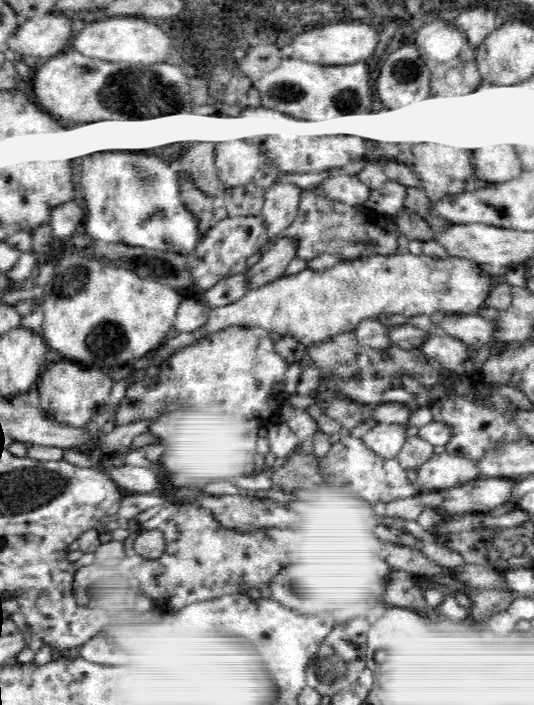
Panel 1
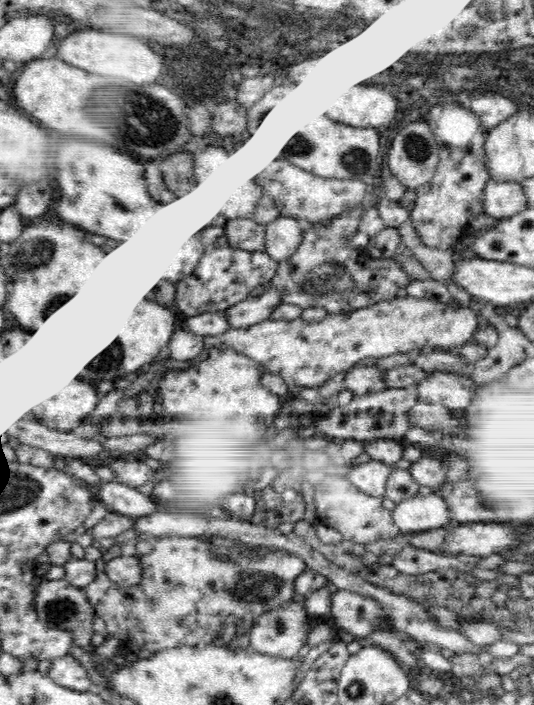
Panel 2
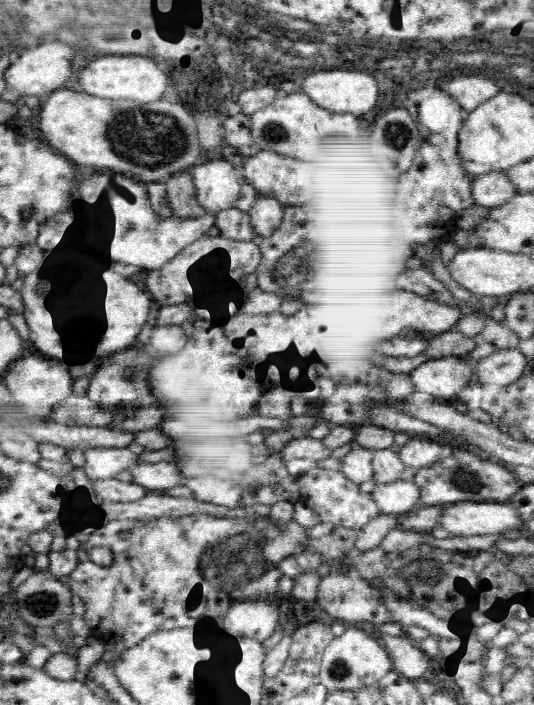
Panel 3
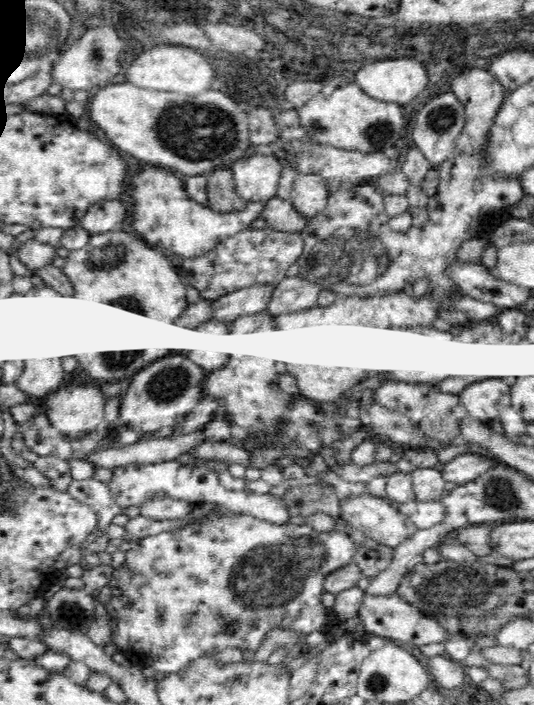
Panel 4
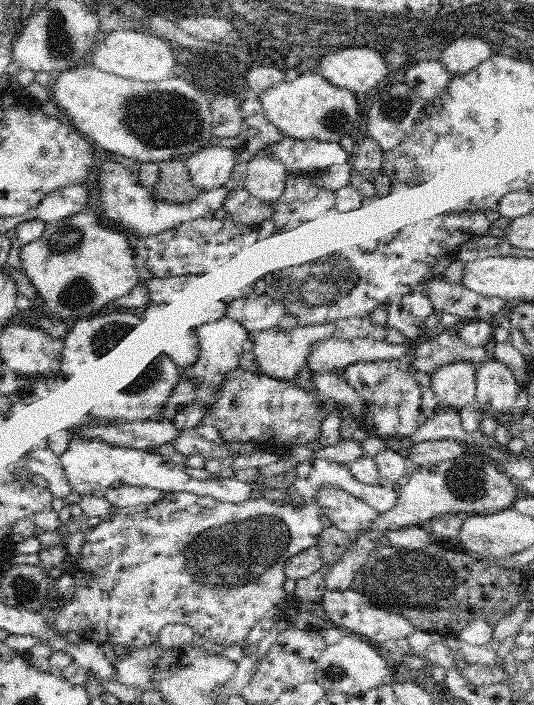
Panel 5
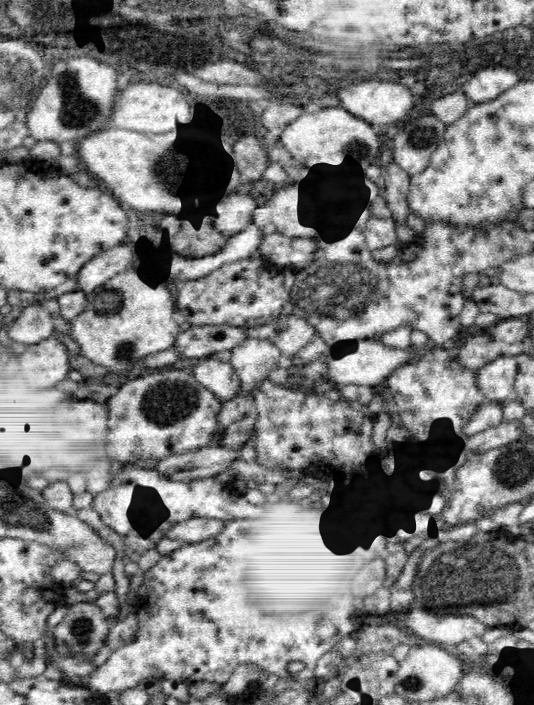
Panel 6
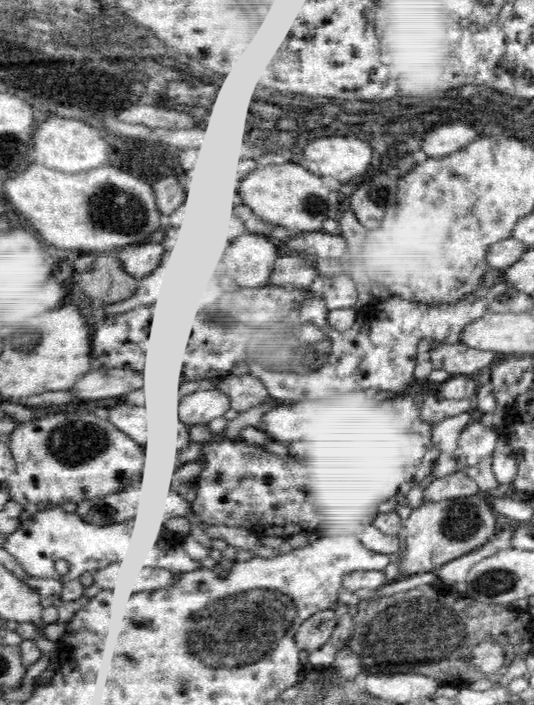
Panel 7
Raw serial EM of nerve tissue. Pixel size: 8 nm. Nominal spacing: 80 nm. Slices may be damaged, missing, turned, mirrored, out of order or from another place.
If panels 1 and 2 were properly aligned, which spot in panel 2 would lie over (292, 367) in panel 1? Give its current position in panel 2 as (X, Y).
(278, 398)

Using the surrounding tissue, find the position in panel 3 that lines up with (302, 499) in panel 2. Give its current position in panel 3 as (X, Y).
(283, 479)

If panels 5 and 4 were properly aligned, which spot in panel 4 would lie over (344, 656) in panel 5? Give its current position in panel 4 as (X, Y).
(389, 671)

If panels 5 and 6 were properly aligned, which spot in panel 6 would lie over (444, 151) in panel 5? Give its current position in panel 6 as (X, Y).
(470, 171)

